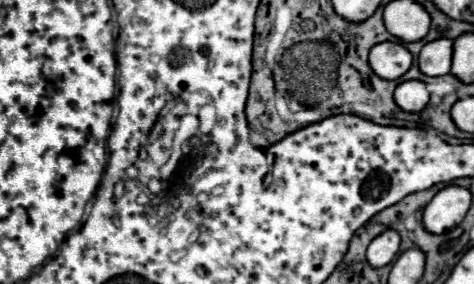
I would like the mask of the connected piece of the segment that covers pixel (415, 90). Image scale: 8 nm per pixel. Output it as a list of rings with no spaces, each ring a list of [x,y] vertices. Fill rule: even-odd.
[[[404,81],[394,91],[396,105],[406,113],[418,113],[428,105],[428,91],[422,81]]]

